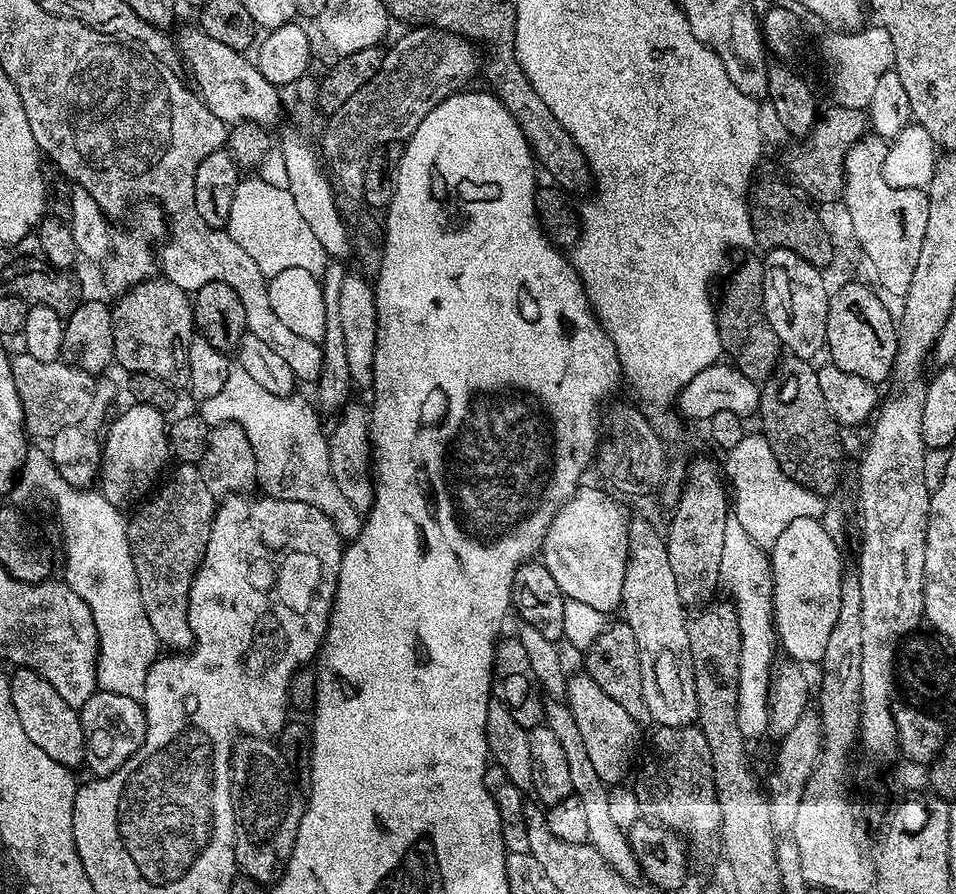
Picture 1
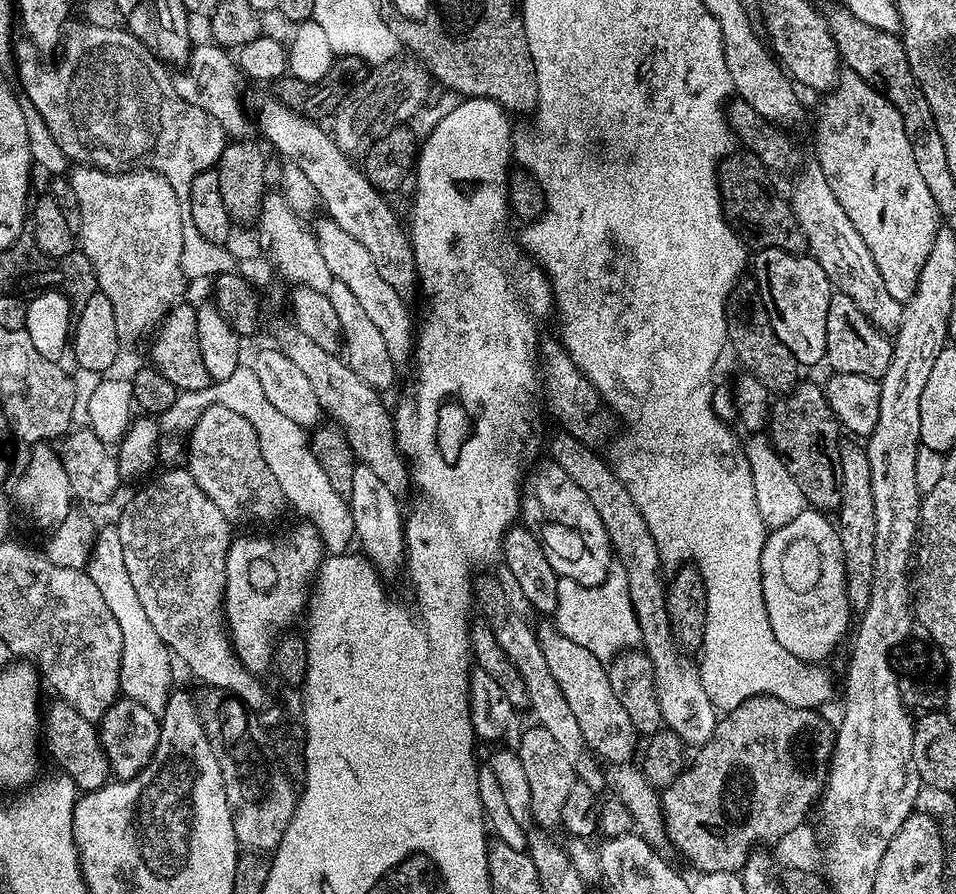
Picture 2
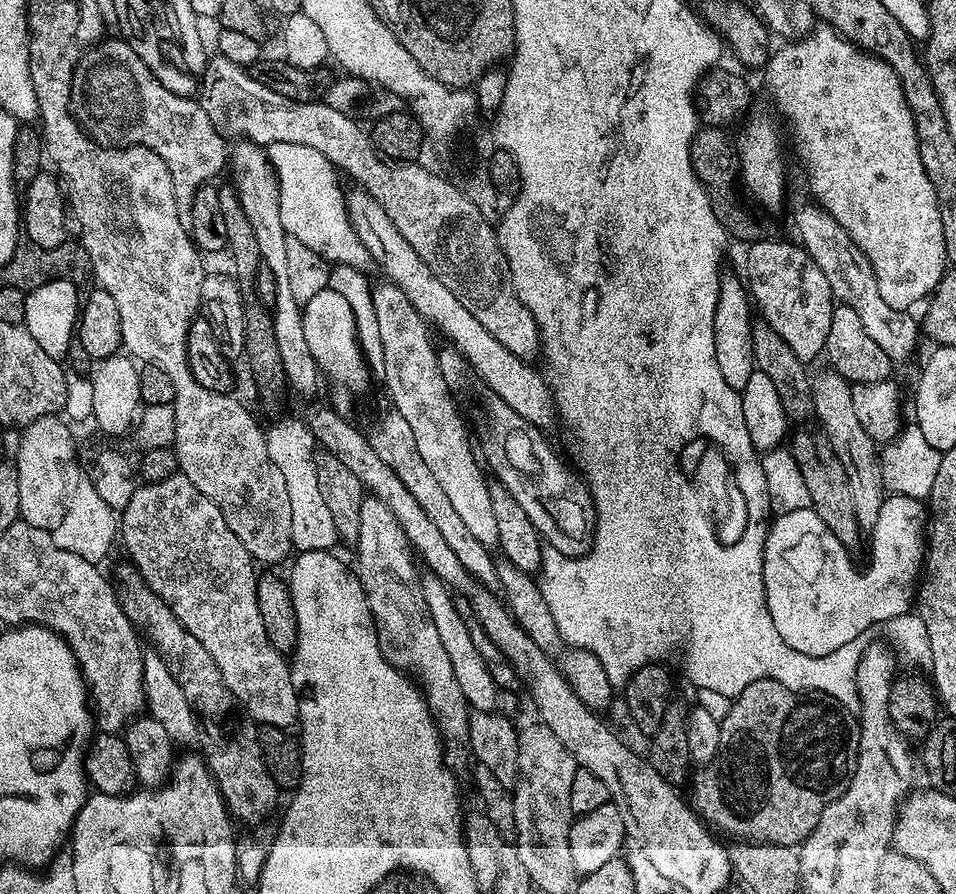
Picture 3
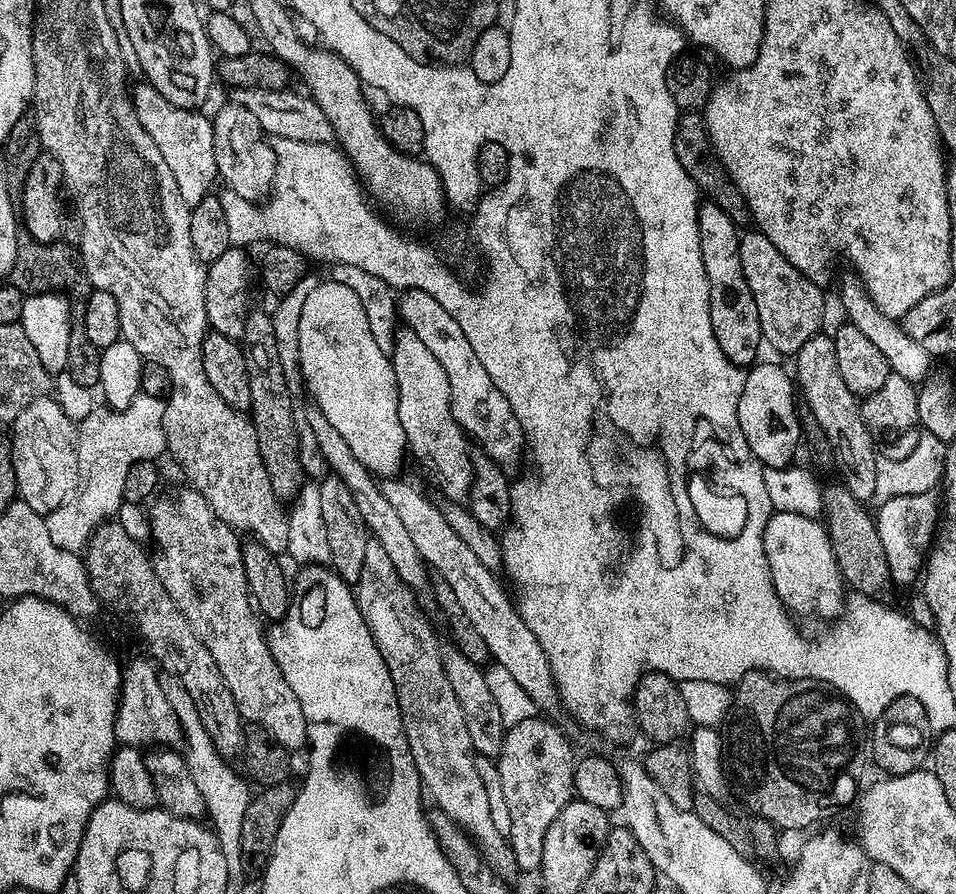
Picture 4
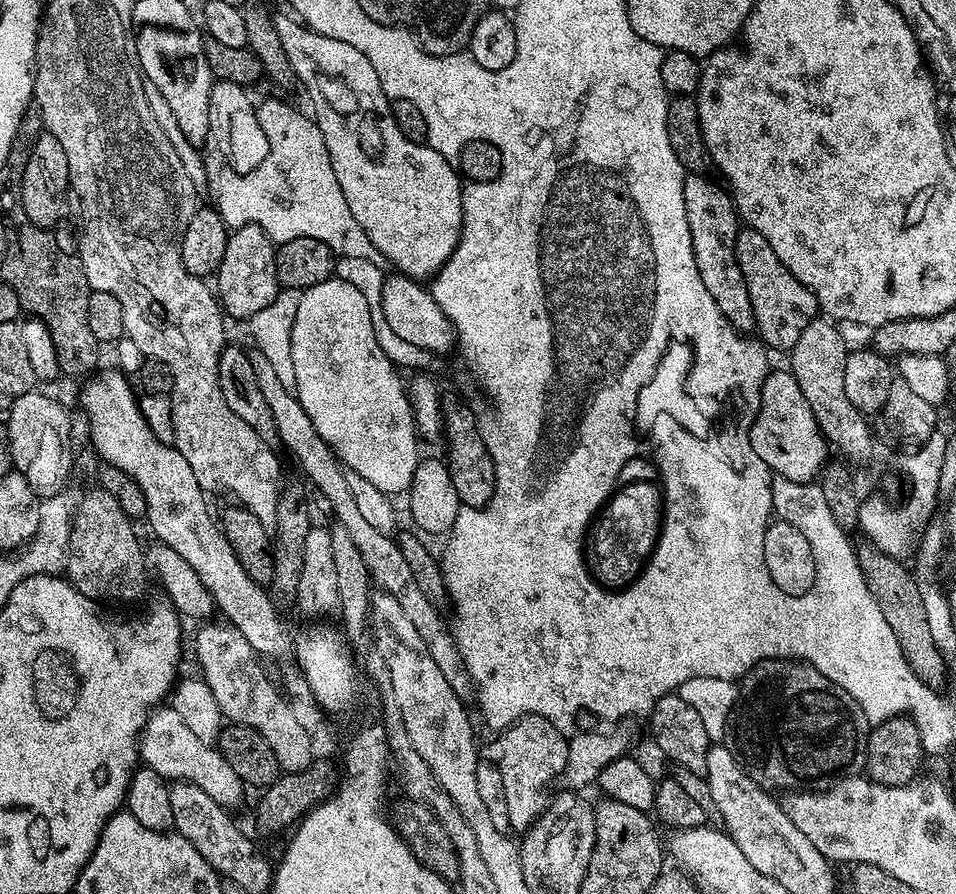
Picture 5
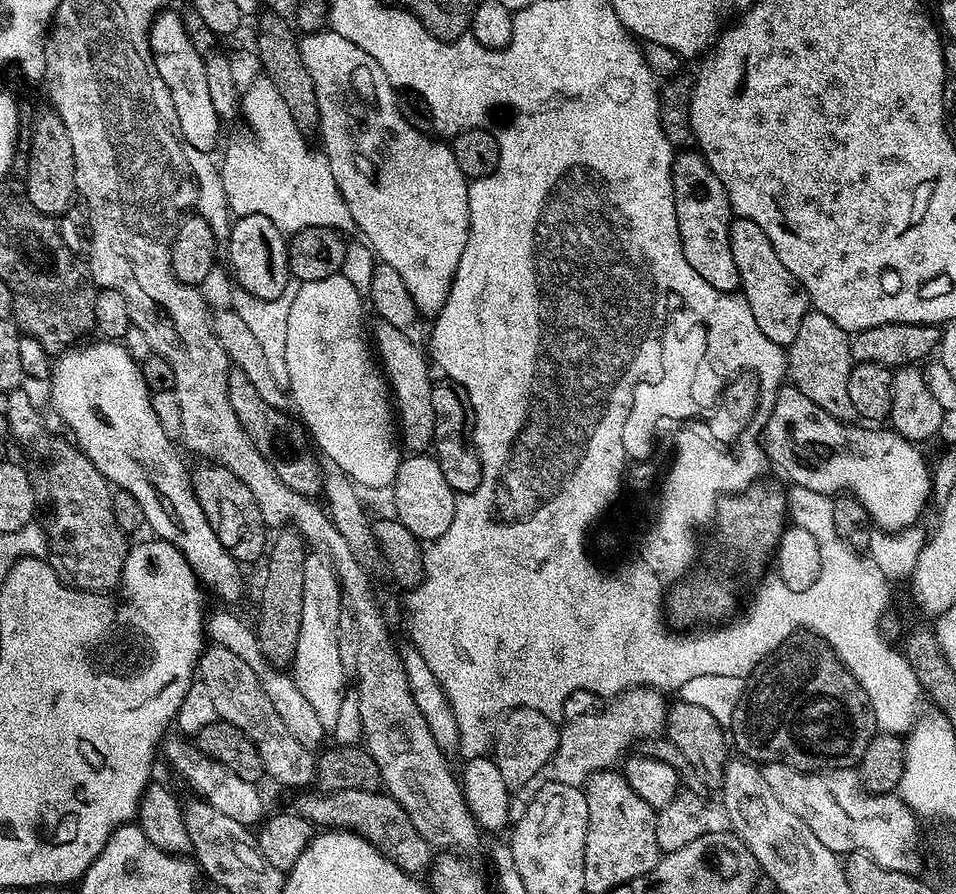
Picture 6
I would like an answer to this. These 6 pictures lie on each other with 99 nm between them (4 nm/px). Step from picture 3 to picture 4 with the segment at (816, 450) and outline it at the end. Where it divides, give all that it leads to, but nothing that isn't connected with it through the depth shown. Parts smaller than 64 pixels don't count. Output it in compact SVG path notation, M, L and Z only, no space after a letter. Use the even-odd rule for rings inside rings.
M825 483L822 488L824 494L824 510L822 522L828 532L828 537L834 550L834 558L838 562L845 585L853 593L875 597L884 587L889 587L888 559L886 558L885 537L880 537L872 516L867 512L865 505L844 483Z

